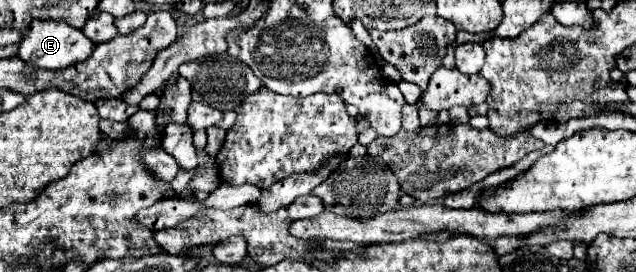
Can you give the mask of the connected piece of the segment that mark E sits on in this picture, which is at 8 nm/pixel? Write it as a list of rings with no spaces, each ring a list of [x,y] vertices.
[[[32,19],[26,35],[20,41],[18,57],[26,65],[36,67],[36,69],[64,69],[64,67],[70,67],[70,65],[90,57],[92,49],[94,49],[94,43],[88,37],[84,37],[84,33],[80,29],[66,25],[66,21]]]

